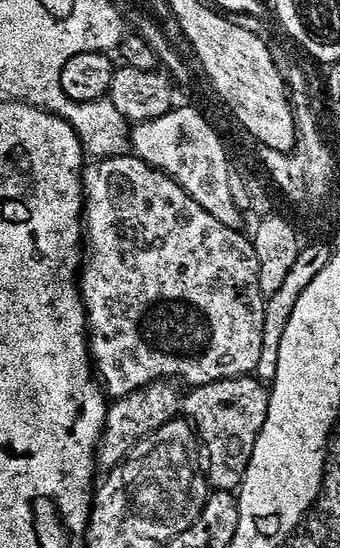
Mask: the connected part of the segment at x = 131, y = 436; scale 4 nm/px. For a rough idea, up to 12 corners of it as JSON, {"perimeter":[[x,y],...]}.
{"perimeter":[[155,380],[107,405],[95,463],[115,468],[180,412],[175,383]]}

